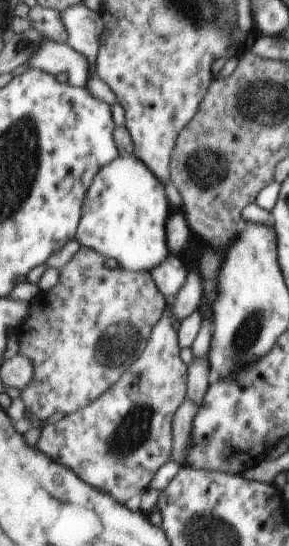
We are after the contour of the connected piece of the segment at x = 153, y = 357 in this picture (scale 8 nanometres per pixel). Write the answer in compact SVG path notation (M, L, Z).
M168 307L151 332L144 355L100 399L76 413L68 414L57 423L42 428L37 449L45 451L53 461L69 467L81 475L93 487L109 491L119 503L127 503L131 497L143 494L161 465L169 460L171 449L171 417L183 402L185 388L185 365L179 359L176 332L178 323L172 319Z

